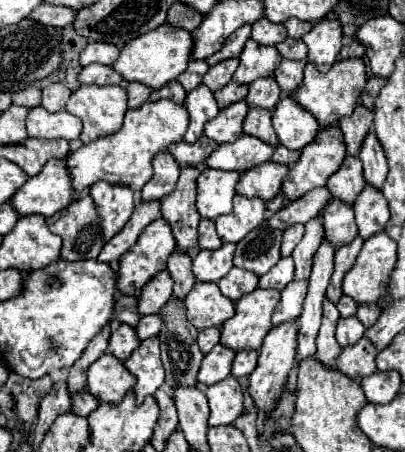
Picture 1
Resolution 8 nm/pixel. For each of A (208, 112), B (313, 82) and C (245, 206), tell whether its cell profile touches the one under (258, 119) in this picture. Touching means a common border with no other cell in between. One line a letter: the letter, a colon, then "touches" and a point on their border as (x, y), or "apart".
A: apart
B: apart
C: apart

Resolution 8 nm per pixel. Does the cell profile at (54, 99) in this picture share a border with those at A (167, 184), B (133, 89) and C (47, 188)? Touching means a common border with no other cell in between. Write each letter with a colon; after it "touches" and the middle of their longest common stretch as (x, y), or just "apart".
A: apart
B: apart
C: apart

